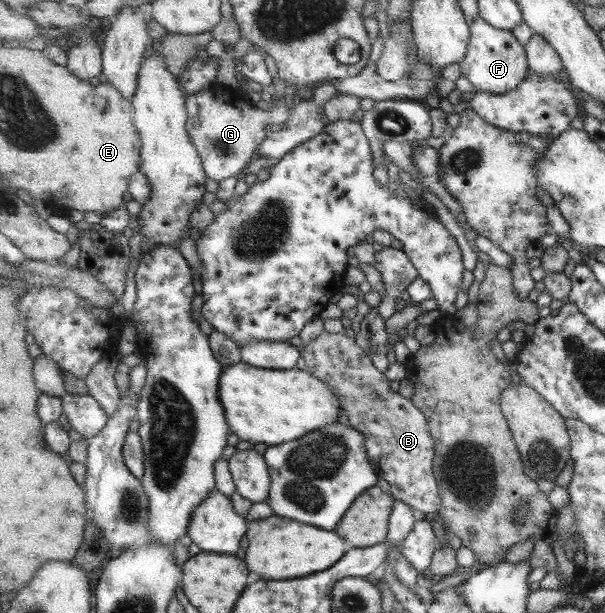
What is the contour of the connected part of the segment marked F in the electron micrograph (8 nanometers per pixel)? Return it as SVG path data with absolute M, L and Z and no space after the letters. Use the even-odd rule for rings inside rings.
M479 16L471 24L471 43L467 58L460 62L460 70L468 77L478 92L506 95L525 82L531 73L527 49L514 37L511 30L496 28Z

